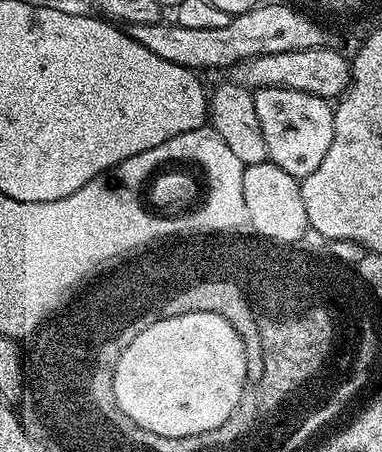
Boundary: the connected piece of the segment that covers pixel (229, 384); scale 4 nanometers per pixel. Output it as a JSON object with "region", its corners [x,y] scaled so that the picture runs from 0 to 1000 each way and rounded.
{"region":[[[524,692],[524,695],[487,695],[487,697],[461,697],[453,704],[435,706],[419,712],[395,715],[393,721],[364,737],[364,746],[351,752],[346,765],[330,772],[330,783],[319,788],[317,803],[306,814],[314,830],[314,845],[298,850],[298,876],[314,878],[314,900],[319,900],[319,912],[332,912],[340,918],[340,929],[353,929],[353,934],[377,934],[382,947],[398,951],[419,951],[424,965],[479,965],[482,951],[547,951],[547,947],[563,947],[565,934],[579,934],[586,925],[586,916],[597,916],[607,909],[607,881],[618,881],[628,874],[628,757],[607,757],[607,743],[615,730],[605,728],[594,712],[584,710],[565,695]]]}

